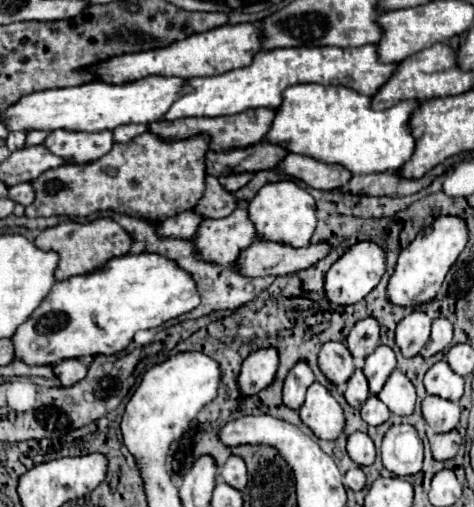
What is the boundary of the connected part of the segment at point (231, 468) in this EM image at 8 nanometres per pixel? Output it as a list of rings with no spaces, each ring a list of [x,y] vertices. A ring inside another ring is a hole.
[[[230,456],[226,460],[226,464],[222,466],[222,470],[220,470],[220,478],[226,484],[230,484],[232,488],[242,490],[246,486],[246,480],[248,480],[246,478],[246,464],[244,464],[244,460],[238,458],[238,456]]]

